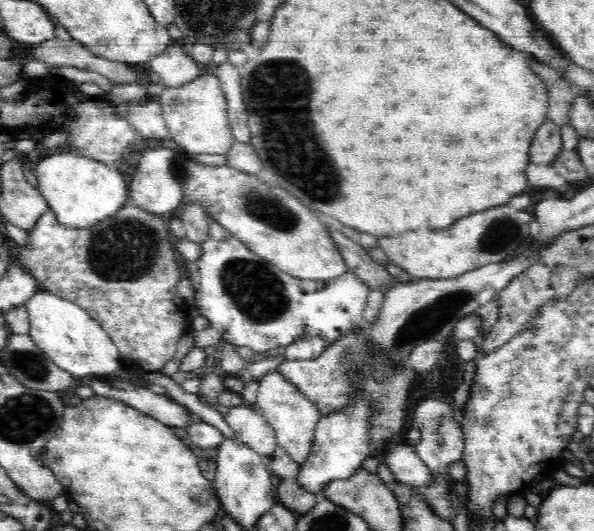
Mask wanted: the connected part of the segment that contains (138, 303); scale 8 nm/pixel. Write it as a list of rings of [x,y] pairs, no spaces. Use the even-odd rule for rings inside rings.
[[[130,203],[127,204],[115,215],[107,220],[104,220],[101,224],[95,225],[95,227],[89,227],[89,229],[71,229],[70,227],[63,227],[58,224],[57,216],[50,210],[47,211],[37,221],[37,224],[33,226],[33,229],[28,231],[29,244],[27,246],[20,246],[19,253],[17,253],[17,261],[23,270],[29,272],[38,283],[39,289],[47,290],[58,295],[67,301],[76,303],[79,307],[82,307],[95,321],[101,322],[101,327],[105,330],[105,333],[112,339],[117,350],[119,350],[119,356],[125,368],[132,368],[136,371],[160,371],[175,357],[177,351],[177,343],[183,335],[191,331],[191,323],[189,322],[189,307],[187,307],[185,300],[181,298],[177,292],[177,282],[181,279],[181,269],[175,262],[175,247],[177,237],[173,237],[167,229],[165,229],[165,221],[153,213],[149,213],[139,207],[133,207]]]

